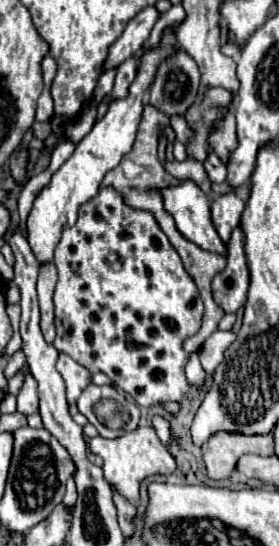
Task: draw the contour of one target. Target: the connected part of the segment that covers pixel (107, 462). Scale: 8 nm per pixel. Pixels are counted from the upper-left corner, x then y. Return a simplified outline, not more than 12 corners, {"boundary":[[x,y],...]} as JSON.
{"boundary":[[152,426],[88,440],[104,478],[136,504],[140,484],[170,476],[172,454]]}

